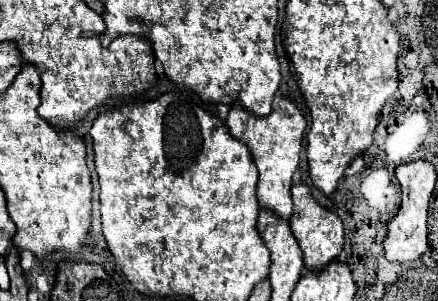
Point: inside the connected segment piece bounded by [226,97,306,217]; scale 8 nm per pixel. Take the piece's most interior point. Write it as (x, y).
(275, 140)

